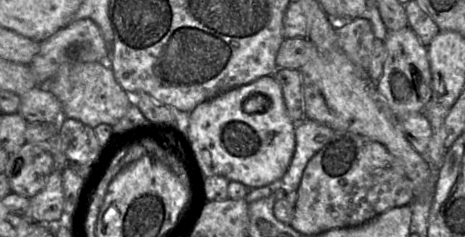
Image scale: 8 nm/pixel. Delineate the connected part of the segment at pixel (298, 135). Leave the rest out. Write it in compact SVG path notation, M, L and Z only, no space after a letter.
M303 118L295 128L295 150L281 184L286 189L296 190L302 179L308 161L333 137L334 130L329 126Z

